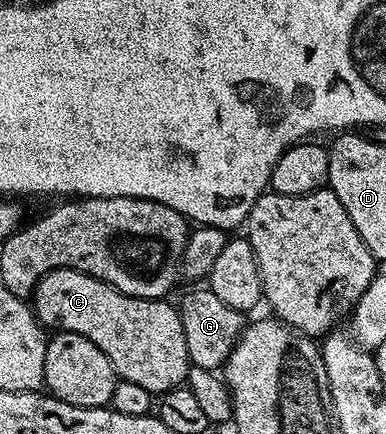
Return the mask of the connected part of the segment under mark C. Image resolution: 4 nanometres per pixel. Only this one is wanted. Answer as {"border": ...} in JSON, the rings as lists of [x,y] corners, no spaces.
{"border":[[[53,269],[31,294],[31,308],[42,326],[91,339],[111,359],[111,367],[120,380],[139,383],[154,395],[184,386],[190,368],[181,314],[176,304],[169,303],[120,293],[106,281],[77,269]]]}

